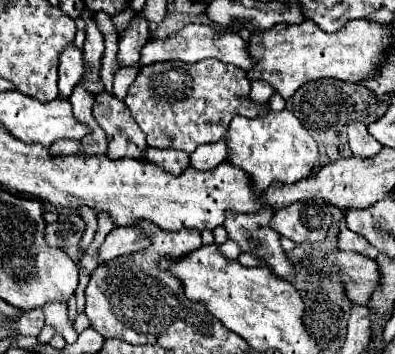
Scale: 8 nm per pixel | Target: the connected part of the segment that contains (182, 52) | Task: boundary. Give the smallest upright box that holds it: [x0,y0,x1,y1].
[140,25,254,71]

